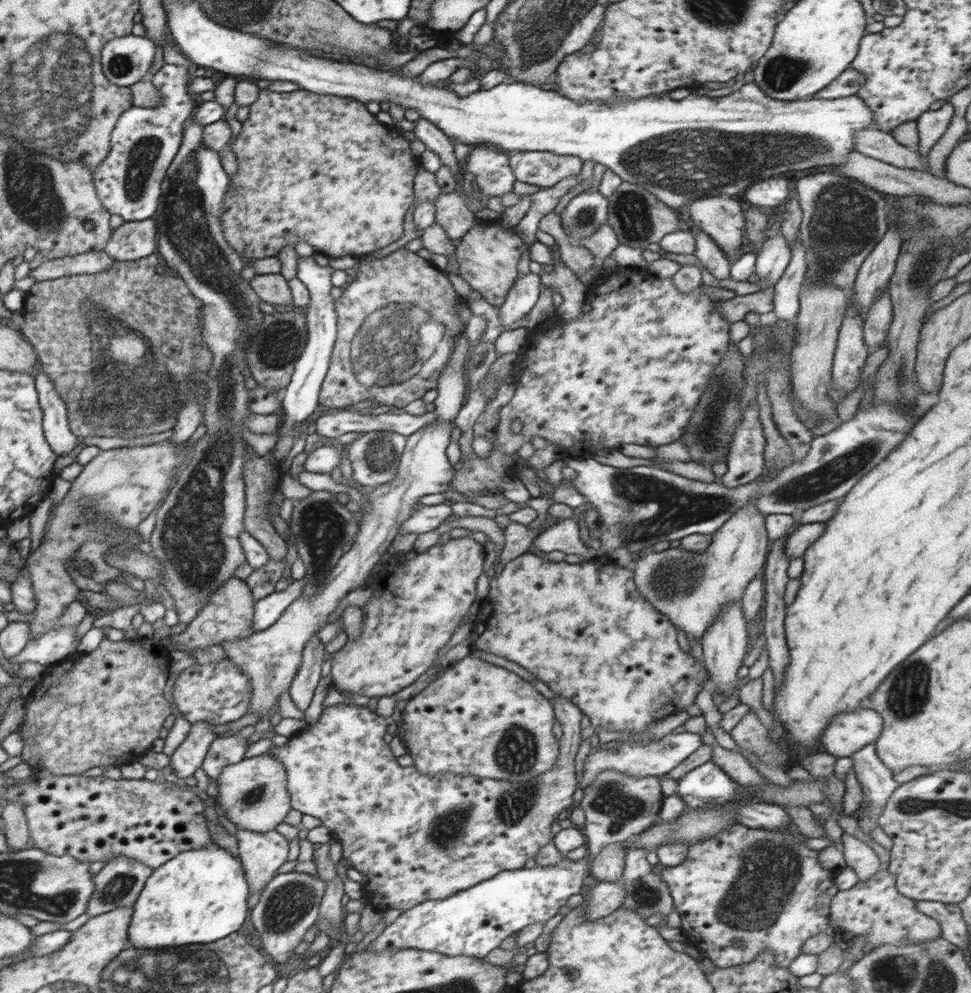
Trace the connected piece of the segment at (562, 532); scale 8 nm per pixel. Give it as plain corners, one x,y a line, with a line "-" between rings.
578,518
564,519
552,525
533,540
528,552
541,550
542,552
564,552
564,554
580,554
584,561
601,560
606,554
600,549
589,548
580,539

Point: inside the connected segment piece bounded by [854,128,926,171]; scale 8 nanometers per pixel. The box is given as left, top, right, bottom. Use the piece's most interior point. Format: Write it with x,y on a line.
873,142

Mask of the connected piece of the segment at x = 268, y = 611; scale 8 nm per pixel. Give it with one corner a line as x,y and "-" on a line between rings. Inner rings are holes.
300,579
291,582
284,590
274,591
268,596
256,600
253,616
253,632
266,630
282,616
287,606
303,594
307,580

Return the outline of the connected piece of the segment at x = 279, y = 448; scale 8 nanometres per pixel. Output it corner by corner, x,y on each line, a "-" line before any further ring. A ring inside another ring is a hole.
298,256
298,269
297,277
308,287
310,291
310,302
306,307
306,326
308,338
306,346
304,346
302,354
298,357
295,364
294,372
291,376
291,381
287,384
286,388
282,390
282,414
283,421
278,430
280,437
276,443
275,448
267,456
270,458
272,468
276,470
277,480
275,484
269,488
271,500
274,494
281,493
280,481
284,473
280,471
280,465
285,462
292,445
295,443
296,434
299,425
310,416
316,407
319,406
319,396
321,391
321,384
325,379
325,374
329,369
331,354
335,345
338,328
338,317
334,308
335,301
330,296
330,291
335,289
331,283
331,274
334,269
331,267
320,267
315,263
312,257
300,258

